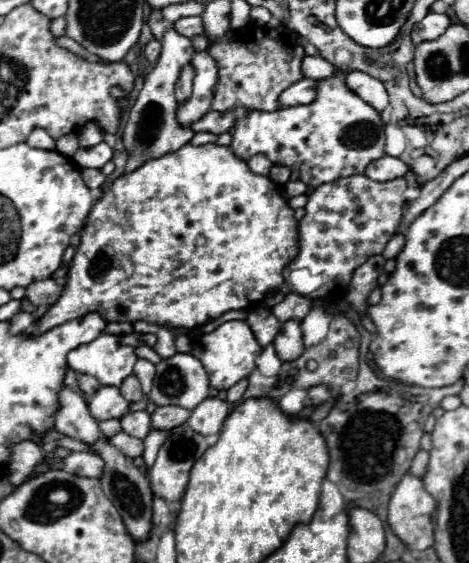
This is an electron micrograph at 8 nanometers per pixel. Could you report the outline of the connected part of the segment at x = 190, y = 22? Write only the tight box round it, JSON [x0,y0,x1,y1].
[174,16,206,38]

